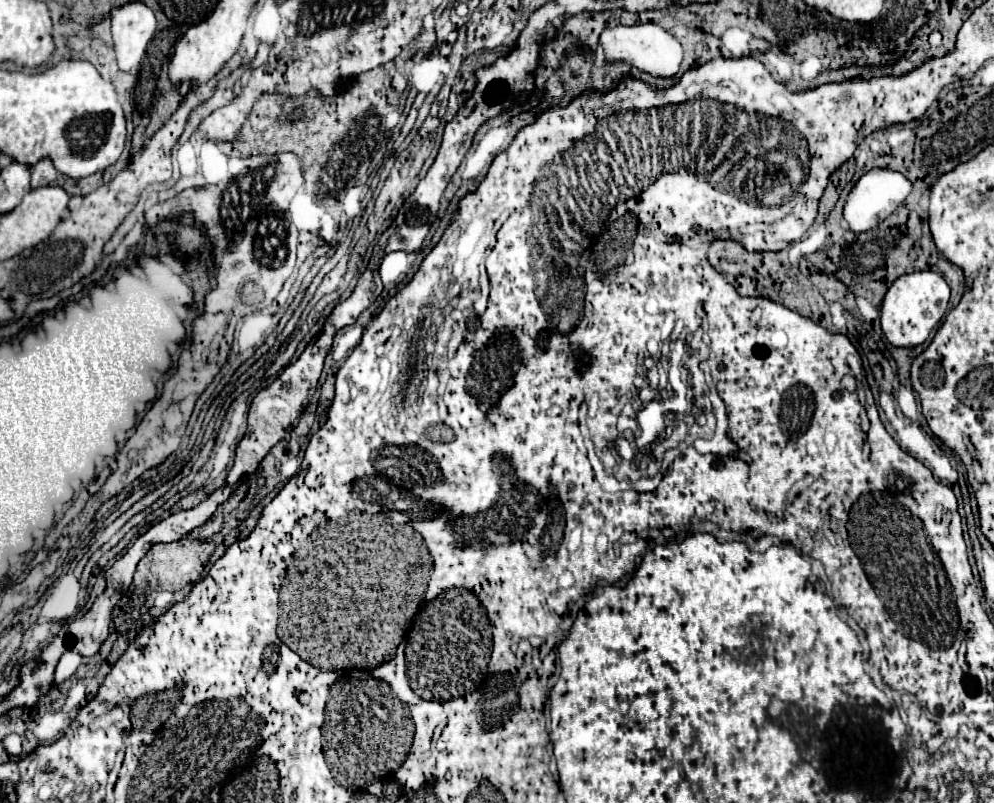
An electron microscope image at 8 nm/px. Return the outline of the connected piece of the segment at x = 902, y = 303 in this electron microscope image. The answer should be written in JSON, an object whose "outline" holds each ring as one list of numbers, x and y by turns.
{"outline":[[935,271,907,273,891,283,881,303,881,327,895,347,915,347,927,341,931,329,941,321,949,303,949,285]]}

